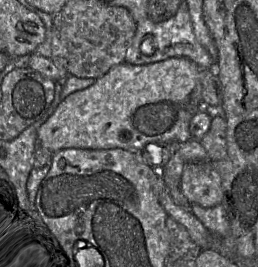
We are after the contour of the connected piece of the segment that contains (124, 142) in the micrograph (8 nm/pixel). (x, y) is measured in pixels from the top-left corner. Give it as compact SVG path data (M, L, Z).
M170 57L141 65L126 61L117 64L106 74L97 78L90 87L76 91L61 100L53 114L39 127L37 146L52 153L67 148L121 148L141 153L150 142L184 143L191 139L192 117L204 108L201 95L202 70L196 63L185 57Z

